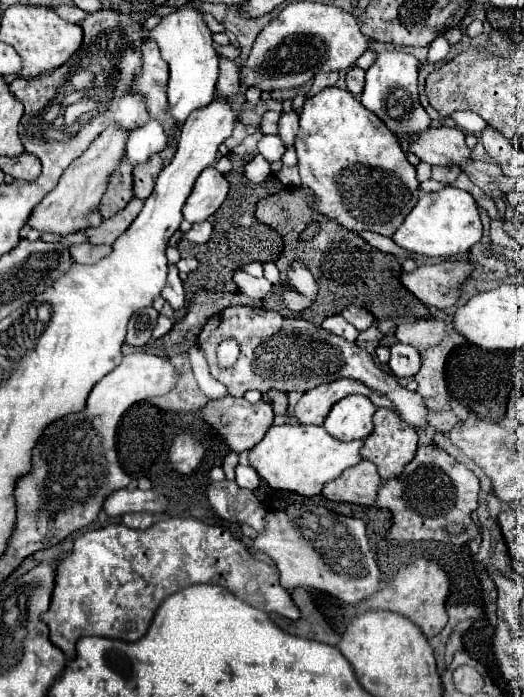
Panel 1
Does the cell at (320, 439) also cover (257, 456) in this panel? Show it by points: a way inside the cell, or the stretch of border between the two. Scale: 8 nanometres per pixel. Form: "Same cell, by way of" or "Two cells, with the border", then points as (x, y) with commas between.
Same cell, by way of (301, 439), (276, 453)

